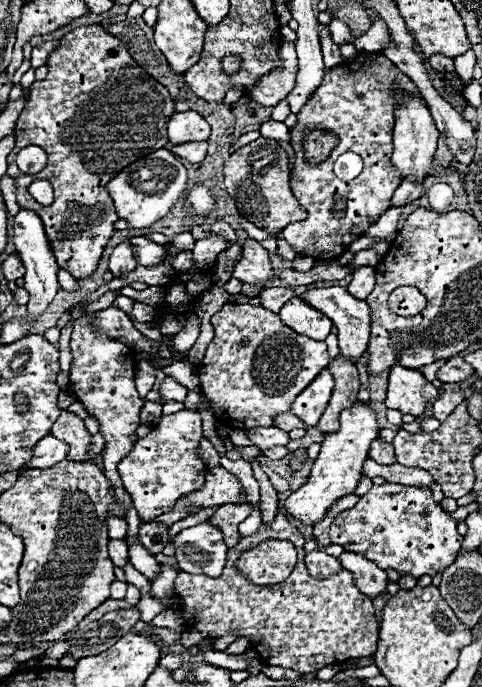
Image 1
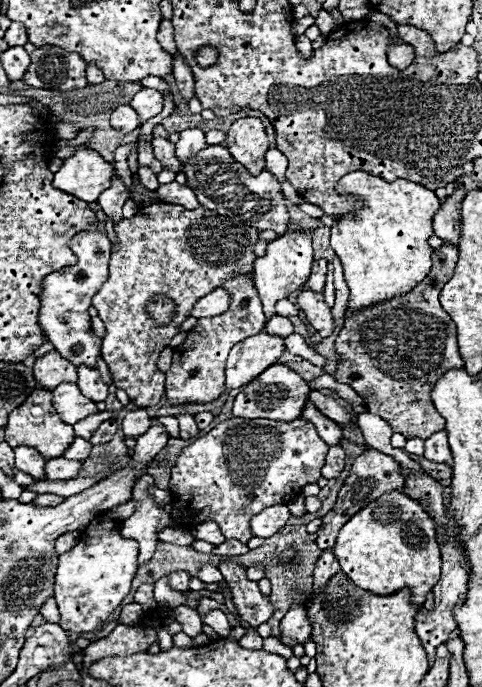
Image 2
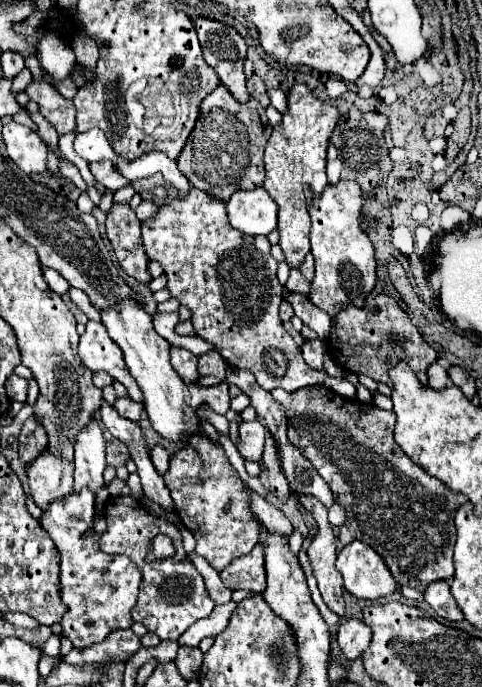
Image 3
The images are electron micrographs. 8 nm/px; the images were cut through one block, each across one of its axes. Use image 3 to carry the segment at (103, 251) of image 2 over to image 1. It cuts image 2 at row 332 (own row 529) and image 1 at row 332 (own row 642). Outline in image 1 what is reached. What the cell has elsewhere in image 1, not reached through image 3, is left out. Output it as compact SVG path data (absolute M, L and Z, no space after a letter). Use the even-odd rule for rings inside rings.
M84 314L74 322L72 330L72 368L70 368L70 388L78 402L100 422L100 434L106 438L106 450L104 450L104 474L112 482L114 496L124 504L128 510L130 496L122 486L122 480L116 472L118 462L134 448L134 434L140 426L140 410L144 400L138 396L134 388L134 356L130 346L112 340L108 336L102 336L92 330L92 316Z

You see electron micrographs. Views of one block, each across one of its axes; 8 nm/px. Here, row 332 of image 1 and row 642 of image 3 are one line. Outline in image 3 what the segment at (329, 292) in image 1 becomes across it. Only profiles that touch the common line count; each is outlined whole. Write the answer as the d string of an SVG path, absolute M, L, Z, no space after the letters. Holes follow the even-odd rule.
M352 618L340 620L338 644L340 644L340 650L344 652L344 656L348 660L360 658L362 652L368 648L370 638L372 638L372 632L370 632L370 628L364 626L364 622L352 620Z

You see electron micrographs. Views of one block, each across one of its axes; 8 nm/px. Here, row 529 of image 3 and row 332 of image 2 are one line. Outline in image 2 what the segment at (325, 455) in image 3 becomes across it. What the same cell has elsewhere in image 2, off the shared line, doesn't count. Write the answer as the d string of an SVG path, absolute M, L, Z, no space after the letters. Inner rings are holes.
M442 242L442 246L432 252L432 270L418 286L386 302L372 304L358 312L346 312L344 328L336 338L336 352L340 352L342 356L342 364L336 370L336 380L350 384L356 390L356 394L364 400L368 412L382 416L392 426L394 432L404 434L408 440L410 438L426 440L434 432L444 430L446 420L436 412L430 400L430 390L444 372L464 366L464 360L460 358L456 344L456 326L438 302L442 286L454 274L456 258L458 258L456 246L450 242Z

